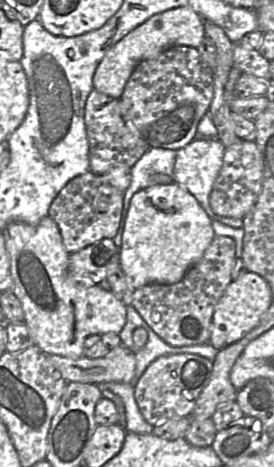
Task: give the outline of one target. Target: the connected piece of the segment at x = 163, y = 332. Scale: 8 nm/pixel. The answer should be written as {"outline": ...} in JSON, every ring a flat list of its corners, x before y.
{"outline":[[216,236,201,260,193,265,175,284,152,283,134,290,131,305,151,329,174,347,199,345,209,342,211,321,219,299,231,283,231,270,236,260,235,241]]}

